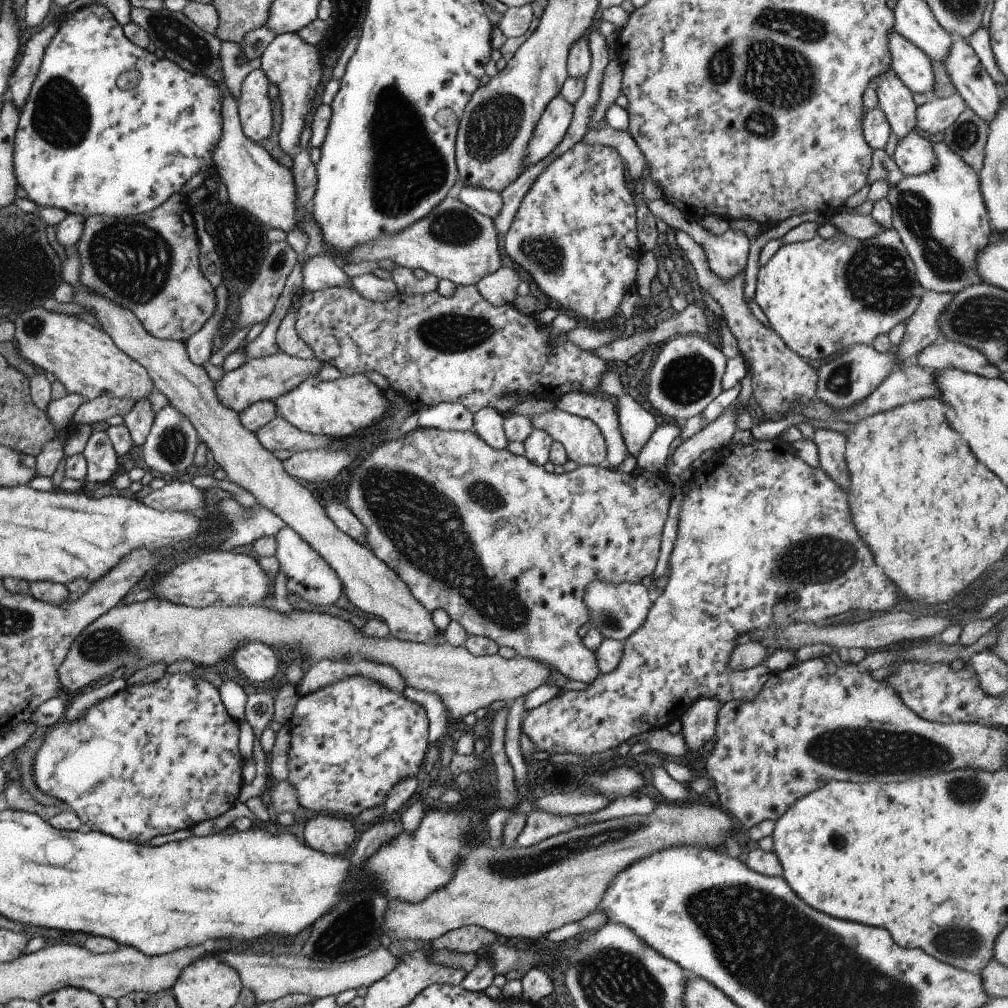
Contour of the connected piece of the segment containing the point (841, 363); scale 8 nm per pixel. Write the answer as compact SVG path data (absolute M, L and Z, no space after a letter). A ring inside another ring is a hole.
M854 344L842 353L830 356L817 370L817 398L834 410L846 410L868 398L894 370L902 368L903 364L896 354L878 352L870 344Z

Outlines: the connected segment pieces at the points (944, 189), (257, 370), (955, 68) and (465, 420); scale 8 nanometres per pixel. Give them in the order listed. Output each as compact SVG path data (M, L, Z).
M944 142L934 143L934 152L936 152L934 172L904 177L889 191L886 199L892 206L893 228L898 232L908 256L914 262L914 272L920 286L925 291L954 294L970 286L984 283L978 274L978 254L986 250L992 228L980 192L978 173L972 170L972 166L968 166L956 152L952 152Z
M280 351L279 354L266 356L265 358L252 358L237 369L230 372L225 371L219 381L214 381L214 388L216 388L218 400L224 406L240 413L254 402L274 402L278 396L288 394L298 384L302 384L308 376L318 376L320 368L322 368L322 361L319 359L302 360Z
M955 37L953 41L955 43L950 46L952 50L948 52L950 56L946 58L946 62L943 64L946 68L946 77L951 81L950 83L955 87L956 92L962 96L962 100L966 102L967 107L969 107L986 126L990 126L992 118L996 116L996 112L998 112L998 108L1000 108L1000 104L1002 104L1001 90L997 88L990 74L988 74L984 66L980 63L978 56L976 56L972 50L972 46L961 38Z
M443 403L420 407L412 415L418 418L418 427L433 427L444 431L474 431L474 416L461 403Z

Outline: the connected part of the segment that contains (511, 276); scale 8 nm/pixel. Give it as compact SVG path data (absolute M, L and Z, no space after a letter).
M515 266L501 267L484 276L476 284L480 295L493 306L512 305L517 298L516 290L520 281L521 271Z

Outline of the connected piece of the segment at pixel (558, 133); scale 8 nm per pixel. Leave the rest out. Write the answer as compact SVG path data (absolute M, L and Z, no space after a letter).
M558 94L542 112L534 132L532 140L528 142L522 168L536 165L543 160L562 142L570 122L574 116L574 105L566 102L562 94Z

